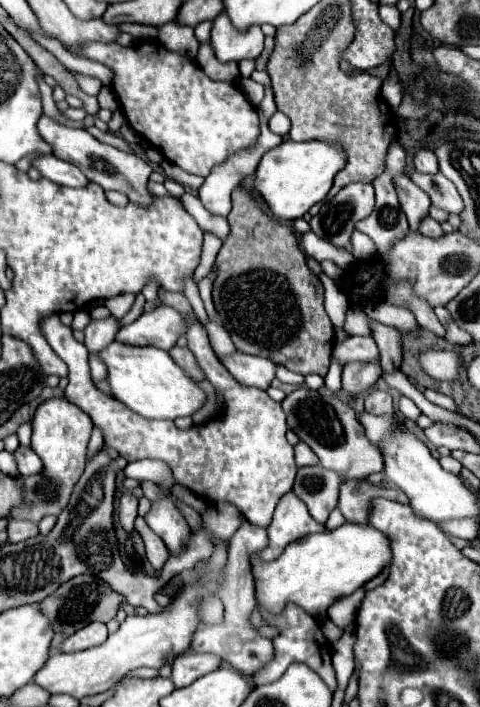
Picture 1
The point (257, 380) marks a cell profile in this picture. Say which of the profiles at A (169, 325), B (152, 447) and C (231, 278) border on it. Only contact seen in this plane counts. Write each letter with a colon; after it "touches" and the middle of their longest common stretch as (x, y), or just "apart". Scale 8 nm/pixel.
A: apart
B: touches (236, 378)
C: touches (258, 355)

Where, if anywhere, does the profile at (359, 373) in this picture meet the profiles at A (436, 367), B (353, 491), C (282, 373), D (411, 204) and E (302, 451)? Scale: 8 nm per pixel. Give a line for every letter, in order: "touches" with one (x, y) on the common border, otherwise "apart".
A: apart
B: apart
C: apart
D: apart
E: apart

